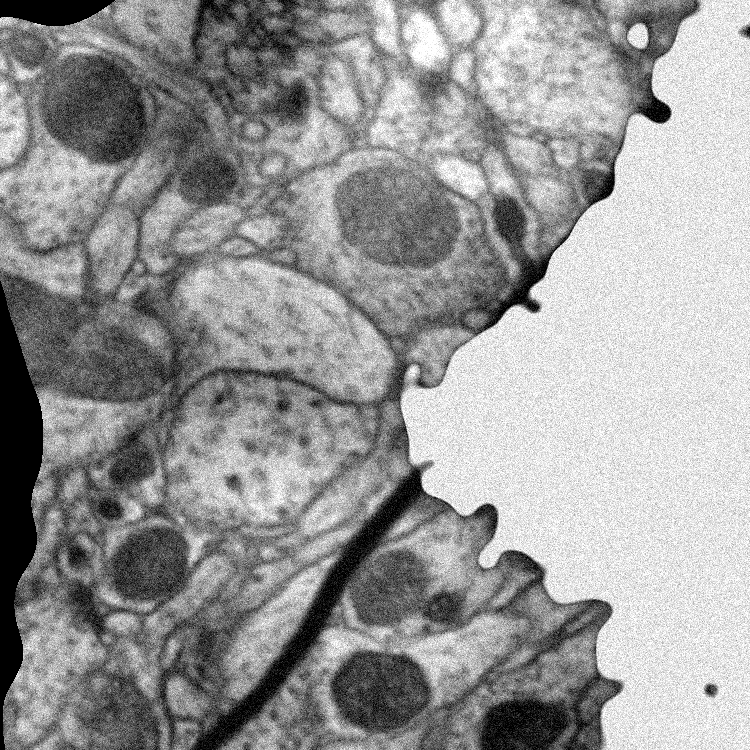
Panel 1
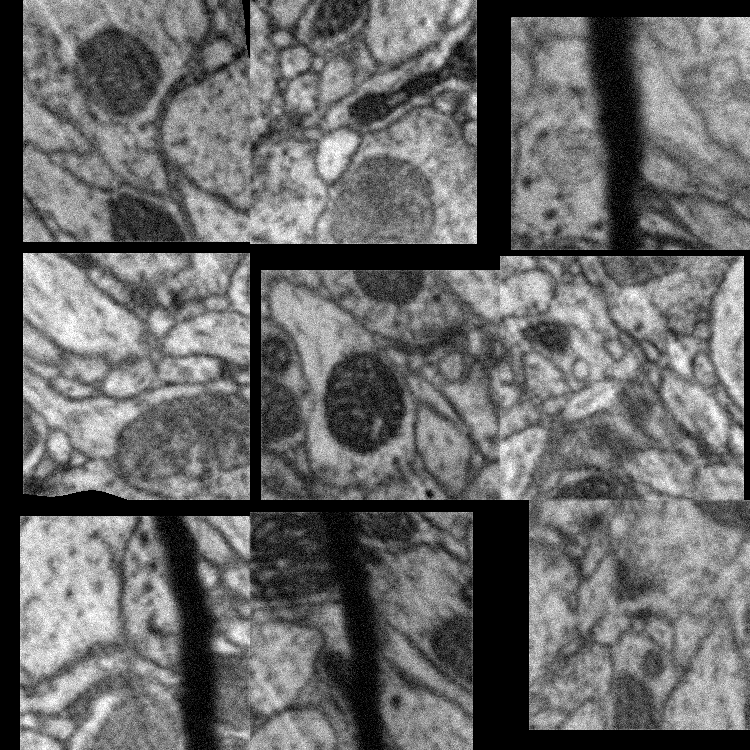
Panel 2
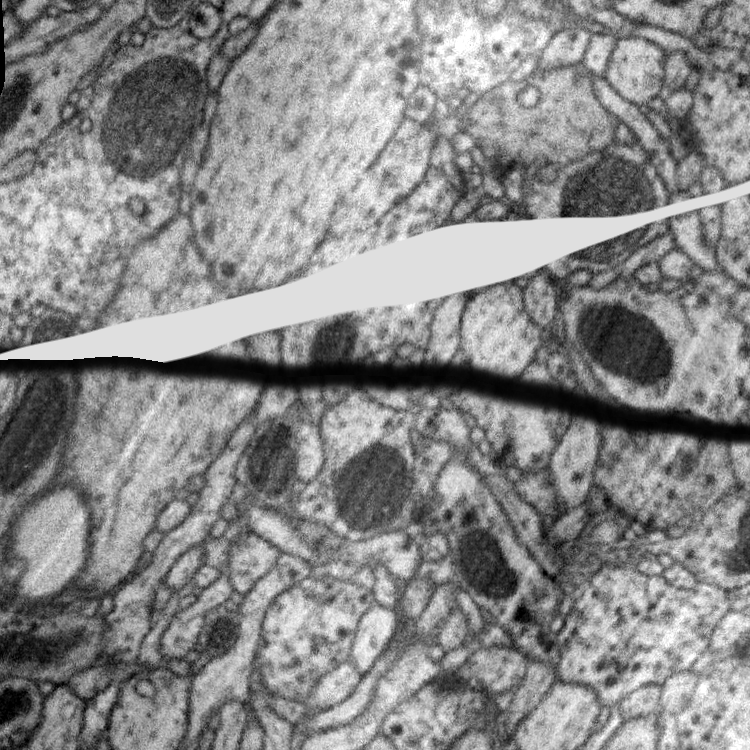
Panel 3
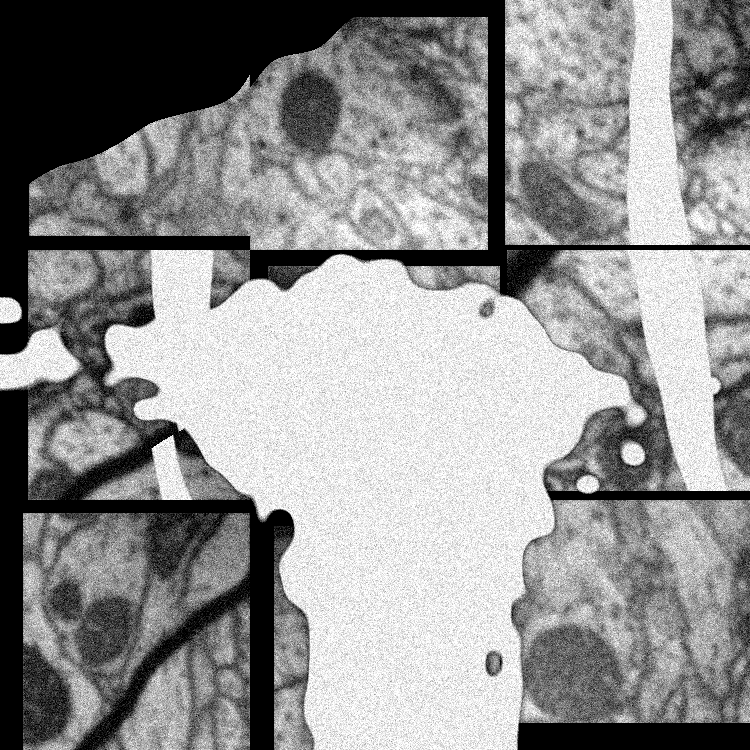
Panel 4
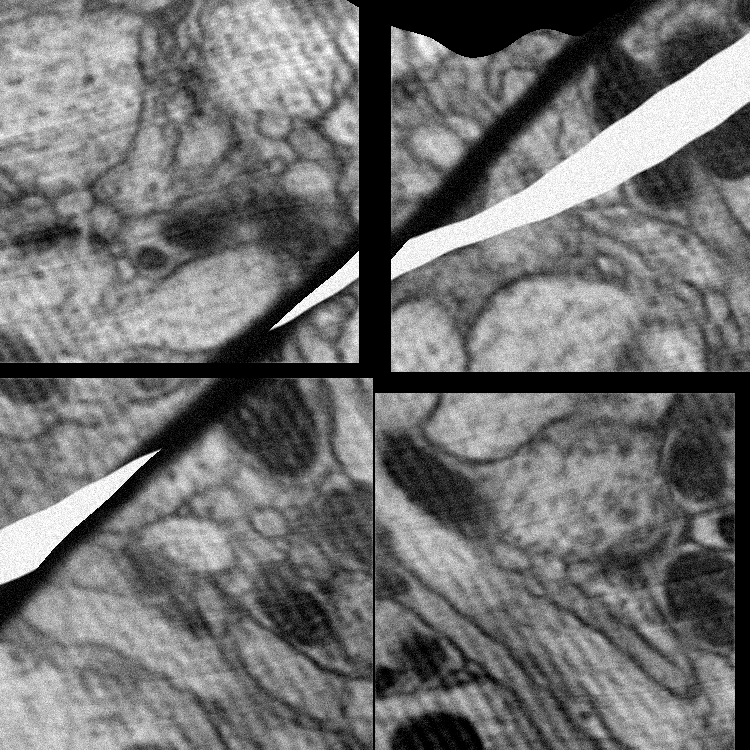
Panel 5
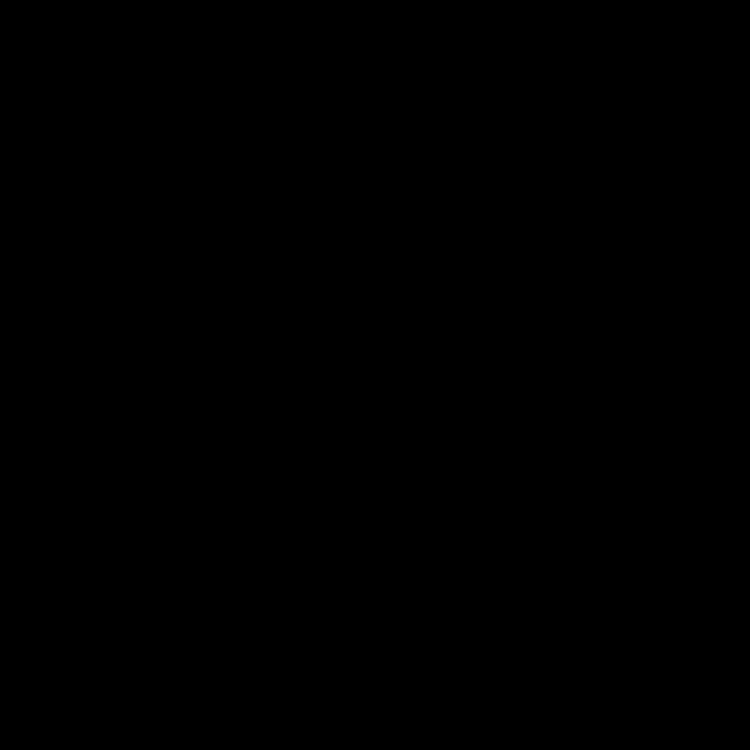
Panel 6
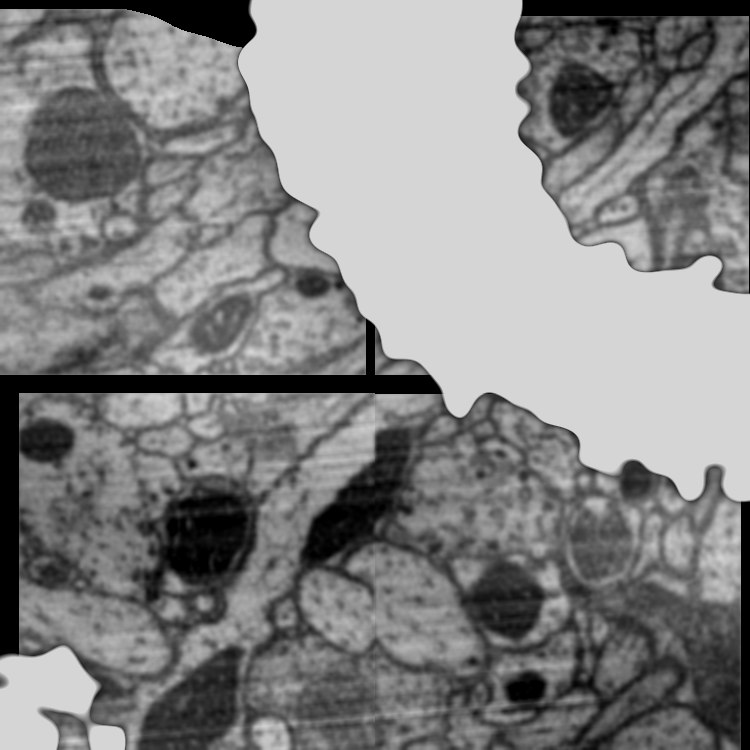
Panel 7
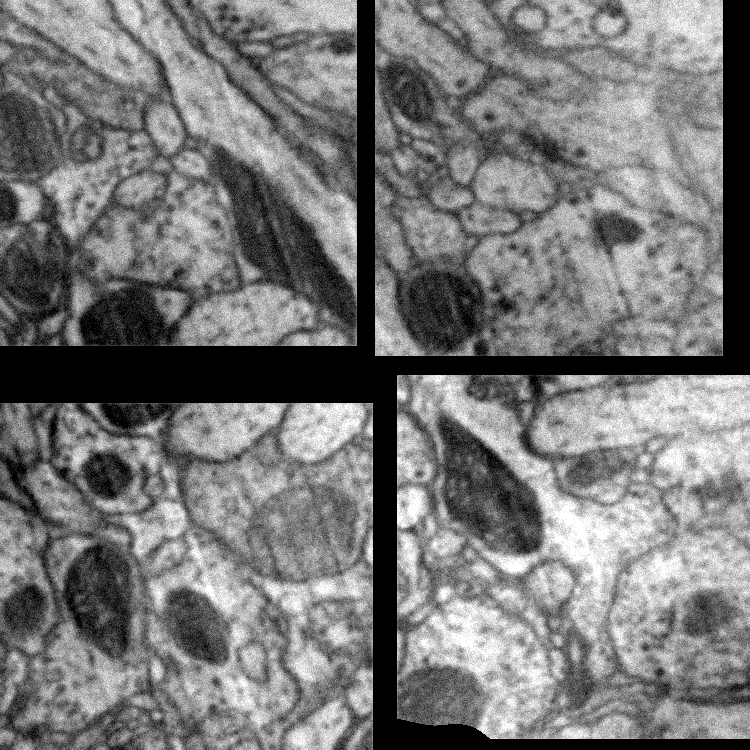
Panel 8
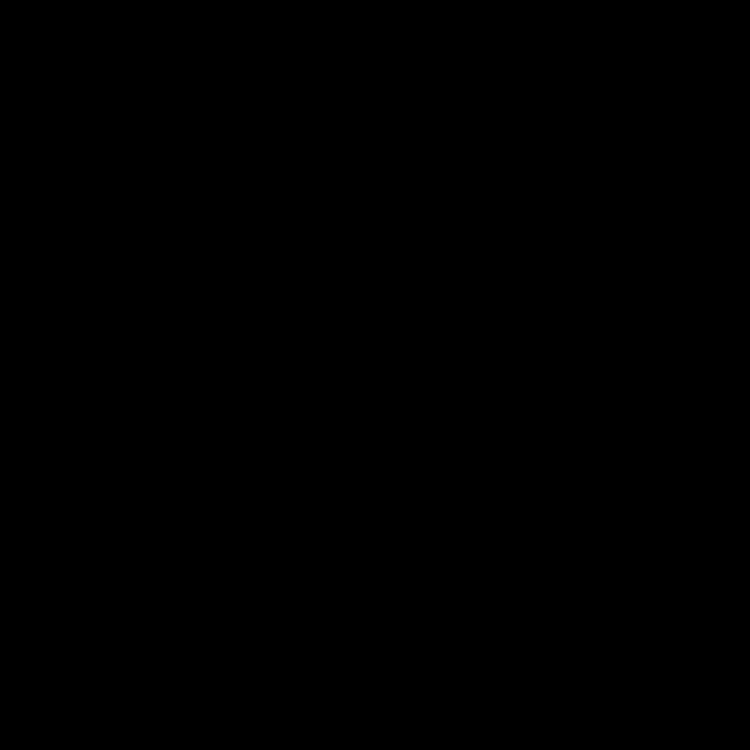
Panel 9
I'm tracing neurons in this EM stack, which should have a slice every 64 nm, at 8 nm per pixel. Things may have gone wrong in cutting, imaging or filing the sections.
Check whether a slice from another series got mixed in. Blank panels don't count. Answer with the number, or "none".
3

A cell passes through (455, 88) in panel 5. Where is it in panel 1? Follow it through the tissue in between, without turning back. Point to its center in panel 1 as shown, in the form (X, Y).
(300, 129)

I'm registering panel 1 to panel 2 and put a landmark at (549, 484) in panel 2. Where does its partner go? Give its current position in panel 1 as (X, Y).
(142, 77)

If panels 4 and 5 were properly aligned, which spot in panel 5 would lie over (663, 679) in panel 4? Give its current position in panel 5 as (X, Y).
(201, 729)

